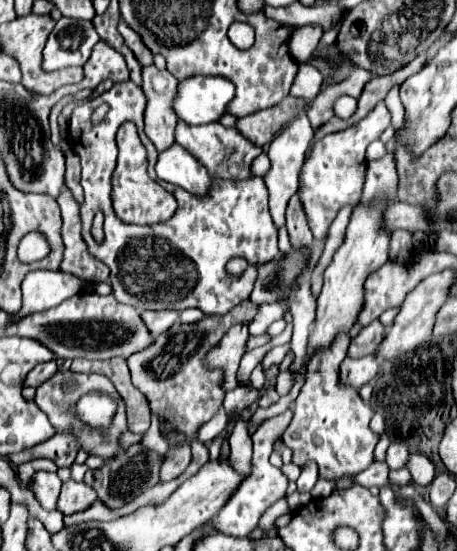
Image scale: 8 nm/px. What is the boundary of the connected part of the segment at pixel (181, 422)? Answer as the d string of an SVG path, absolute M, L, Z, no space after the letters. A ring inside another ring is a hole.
M245 300L237 308L227 312L225 316L205 316L197 324L181 324L181 322L177 322L171 330L167 330L163 336L159 336L147 350L137 352L137 354L127 358L127 364L129 364L129 370L131 370L131 380L133 380L135 388L139 388L147 396L151 410L159 412L161 420L165 420L167 424L175 426L177 430L181 430L191 440L191 452L193 452L191 464L175 480L161 482L161 484L147 489L147 492L139 494L137 498L125 502L121 508L109 508L101 500L95 500L95 504L91 504L91 508L87 508L83 512L77 512L75 516L65 516L65 520L63 520L65 528L69 528L73 524L79 524L79 522L85 522L85 520L115 520L115 518L119 518L123 514L131 514L135 508L139 508L143 504L149 504L149 502L159 504L173 490L177 490L187 478L191 478L205 462L209 462L209 450L207 450L205 444L199 444L197 430L207 420L211 420L211 416L219 410L219 406L223 404L225 392L219 388L221 372L219 370L213 370L213 372L207 370L203 366L203 358L223 338L223 334L233 324L249 324L255 314L257 314L257 306L251 304L251 300Z

